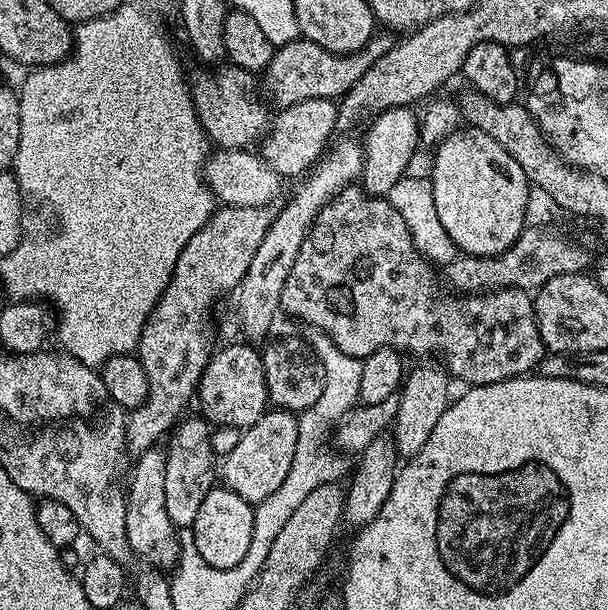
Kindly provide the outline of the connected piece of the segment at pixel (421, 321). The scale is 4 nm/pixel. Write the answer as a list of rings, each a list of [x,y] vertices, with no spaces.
[[[351,183],[345,189],[340,190],[319,211],[312,223],[312,227],[308,231],[308,235],[304,235],[304,243],[300,243],[300,255],[296,255],[296,264],[293,265],[292,272],[288,274],[288,283],[284,283],[281,312],[283,314],[287,313],[290,317],[295,317],[298,321],[303,321],[303,326],[324,331],[324,335],[328,335],[328,339],[332,339],[332,343],[336,343],[336,347],[340,351],[344,351],[346,355],[352,355],[353,357],[365,359],[365,357],[372,355],[378,349],[392,348],[402,351],[405,350],[405,345],[414,353],[439,353],[443,357],[441,360],[444,362],[444,368],[451,378],[458,379],[458,377],[463,377],[467,381],[465,384],[470,387],[500,383],[501,381],[507,381],[513,377],[521,377],[537,370],[544,354],[547,352],[547,347],[540,339],[540,327],[536,323],[534,299],[527,290],[495,289],[467,297],[458,295],[455,296],[455,301],[446,301],[438,310],[434,310],[434,269],[435,266],[427,261],[422,256],[421,251],[414,246],[408,223],[404,223],[400,211],[396,211],[396,207],[392,207],[389,199],[369,196],[365,189]]]

